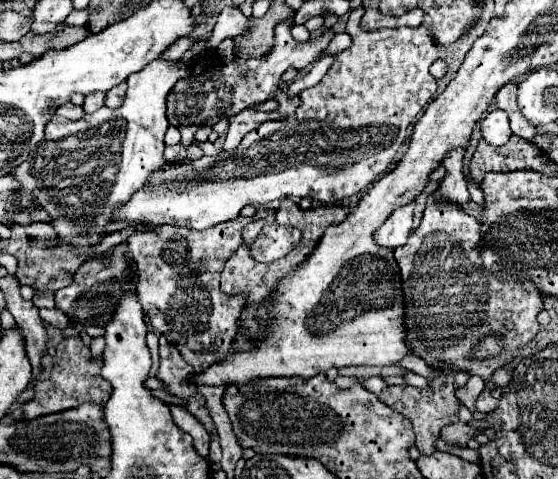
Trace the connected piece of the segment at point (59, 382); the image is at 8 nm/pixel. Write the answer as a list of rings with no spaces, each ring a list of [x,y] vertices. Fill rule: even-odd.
[[[65,338],[57,346],[55,356],[45,356],[43,358],[44,373],[35,379],[35,396],[21,406],[23,418],[39,418],[41,414],[51,414],[51,412],[61,412],[73,406],[79,406],[83,402],[95,402],[95,404],[105,404],[105,400],[111,394],[111,384],[101,378],[101,358],[93,360],[89,348],[73,338]]]

